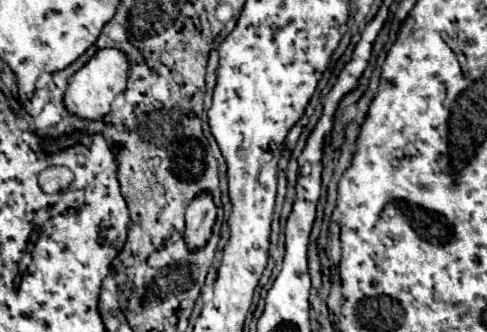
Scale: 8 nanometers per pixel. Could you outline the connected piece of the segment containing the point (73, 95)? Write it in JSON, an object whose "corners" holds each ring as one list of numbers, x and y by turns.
{"corners":[[115,48,99,50,79,72,75,72,71,76,65,96,63,96,65,108,77,118,101,120,105,114,109,114,113,100,125,90,127,72,129,72,129,60,123,52,119,52]]}

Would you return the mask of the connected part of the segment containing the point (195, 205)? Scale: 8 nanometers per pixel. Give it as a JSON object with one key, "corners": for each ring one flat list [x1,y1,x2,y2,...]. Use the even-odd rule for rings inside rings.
{"corners":[[197,196,189,204,185,214,185,242,191,252,201,250,207,244,215,216,217,216,217,208,211,196]]}

